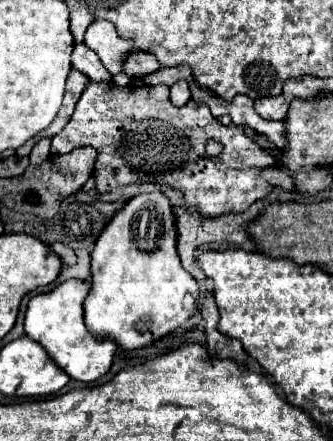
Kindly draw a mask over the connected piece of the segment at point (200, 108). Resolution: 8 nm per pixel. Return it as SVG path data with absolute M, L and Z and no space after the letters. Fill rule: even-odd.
M88 82L88 88L82 92L78 104L76 104L76 110L72 114L72 118L68 120L68 124L64 126L64 130L60 134L56 134L52 138L52 148L50 152L52 154L68 154L72 152L74 148L80 148L80 146L92 146L98 150L98 160L96 160L96 168L94 168L94 182L96 182L96 192L98 194L106 194L106 192L112 192L116 188L122 188L122 186L128 186L128 184L144 184L144 182L152 182L152 184L158 184L158 186L170 186L170 188L176 188L182 192L182 198L184 198L184 206L190 208L190 210L196 210L202 218L218 218L218 216L224 216L224 214L232 214L232 212L244 212L248 210L248 206L256 200L262 200L266 198L270 192L272 192L272 184L262 176L262 172L266 168L278 168L278 160L274 156L270 156L266 150L262 150L254 140L250 140L244 130L240 126L224 126L220 120L216 120L212 114L210 114L210 108L200 104L200 102L194 102L190 100L186 106L182 108L176 108L172 106L170 98L168 98L168 86L164 84L158 84L158 86L118 86L114 82ZM210 138L216 138L224 144L224 150L220 156L208 156L206 154L206 142Z

